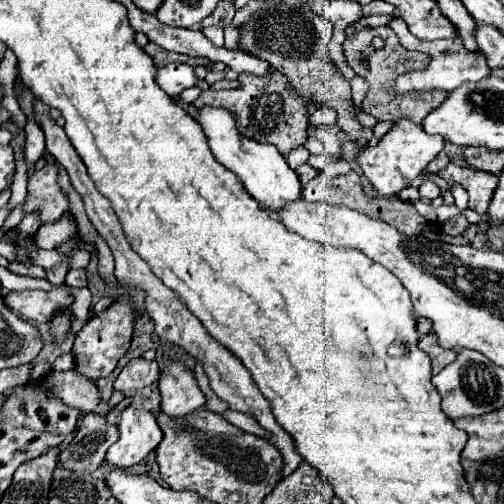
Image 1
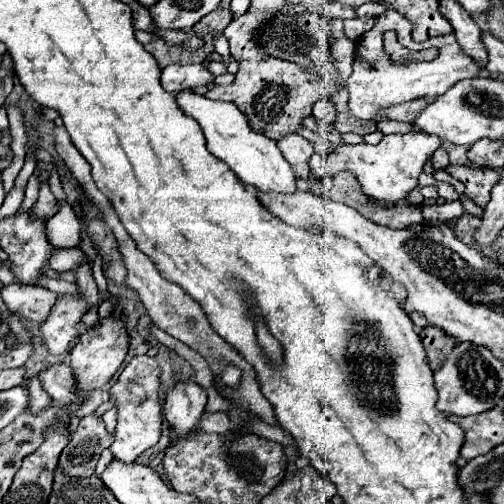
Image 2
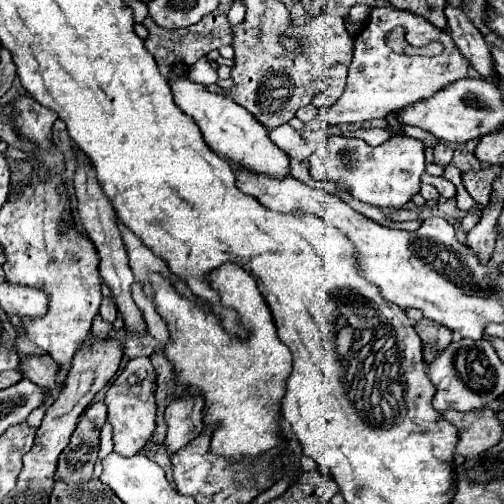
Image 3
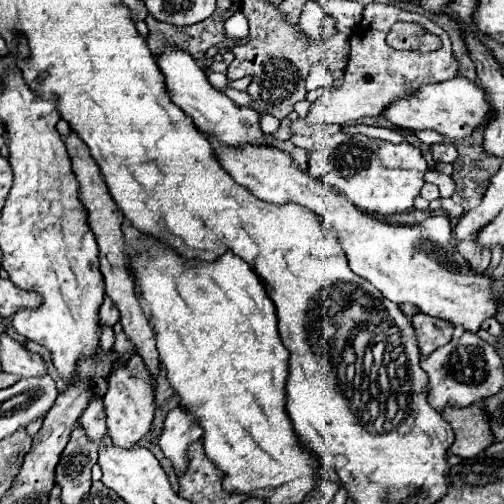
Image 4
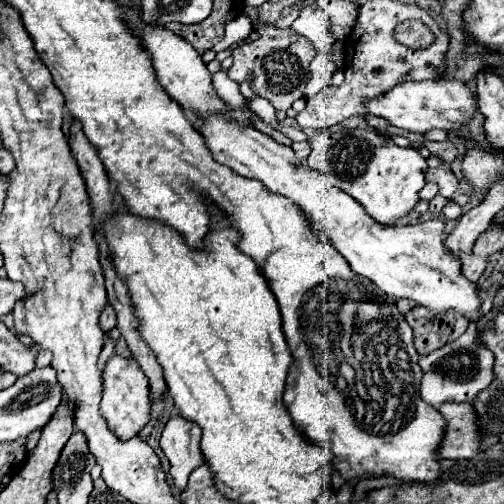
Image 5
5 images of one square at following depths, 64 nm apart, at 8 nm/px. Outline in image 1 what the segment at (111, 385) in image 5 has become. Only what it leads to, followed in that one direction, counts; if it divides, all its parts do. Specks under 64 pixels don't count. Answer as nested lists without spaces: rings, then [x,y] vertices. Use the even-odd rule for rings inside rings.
[[[142,358],[130,360],[120,376],[114,382],[114,388],[124,392],[124,396],[132,396],[132,404],[122,412],[122,420],[118,424],[120,438],[116,444],[112,444],[106,452],[106,462],[118,468],[130,468],[138,462],[142,462],[162,440],[162,430],[158,428],[156,422],[156,410],[160,410],[160,394],[156,390],[156,380],[158,380],[158,362],[150,360],[144,362]]]

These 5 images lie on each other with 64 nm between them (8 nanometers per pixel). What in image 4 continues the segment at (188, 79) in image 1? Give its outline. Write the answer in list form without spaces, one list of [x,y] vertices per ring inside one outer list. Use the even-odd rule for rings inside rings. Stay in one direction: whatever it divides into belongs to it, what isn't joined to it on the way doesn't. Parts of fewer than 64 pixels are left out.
[[[200,62],[200,68],[204,68],[204,74],[208,76],[208,82],[210,82],[214,88],[218,88],[218,90],[228,88],[228,78],[226,78],[224,74],[212,72],[212,70],[210,70],[210,66],[208,66],[208,64],[204,64],[204,62]]]

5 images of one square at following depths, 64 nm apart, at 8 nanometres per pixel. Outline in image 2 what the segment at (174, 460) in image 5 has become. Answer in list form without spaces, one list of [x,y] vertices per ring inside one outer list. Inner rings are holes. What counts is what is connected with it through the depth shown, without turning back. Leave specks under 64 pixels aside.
[[[178,382],[174,388],[166,392],[164,402],[164,418],[172,428],[176,428],[176,436],[186,436],[200,420],[206,406],[206,390],[188,382]]]

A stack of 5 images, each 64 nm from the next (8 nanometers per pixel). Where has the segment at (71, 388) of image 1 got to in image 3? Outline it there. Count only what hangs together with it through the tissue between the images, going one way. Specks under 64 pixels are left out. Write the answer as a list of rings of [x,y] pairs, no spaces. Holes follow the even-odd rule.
[[[48,354],[46,356],[24,356],[20,360],[20,366],[18,366],[18,370],[28,380],[48,388],[50,392],[62,386],[62,382],[58,380],[58,368],[60,366]]]

